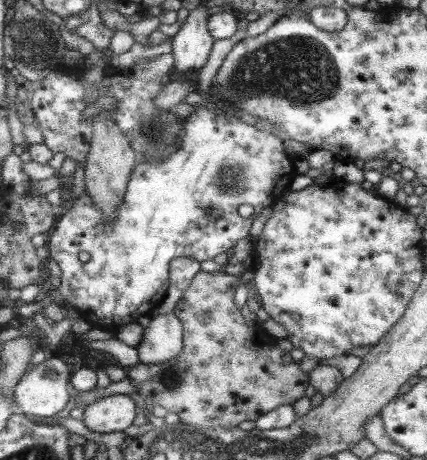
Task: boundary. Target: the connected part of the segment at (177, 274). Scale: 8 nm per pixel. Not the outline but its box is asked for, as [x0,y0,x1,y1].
[154,257,200,314]

